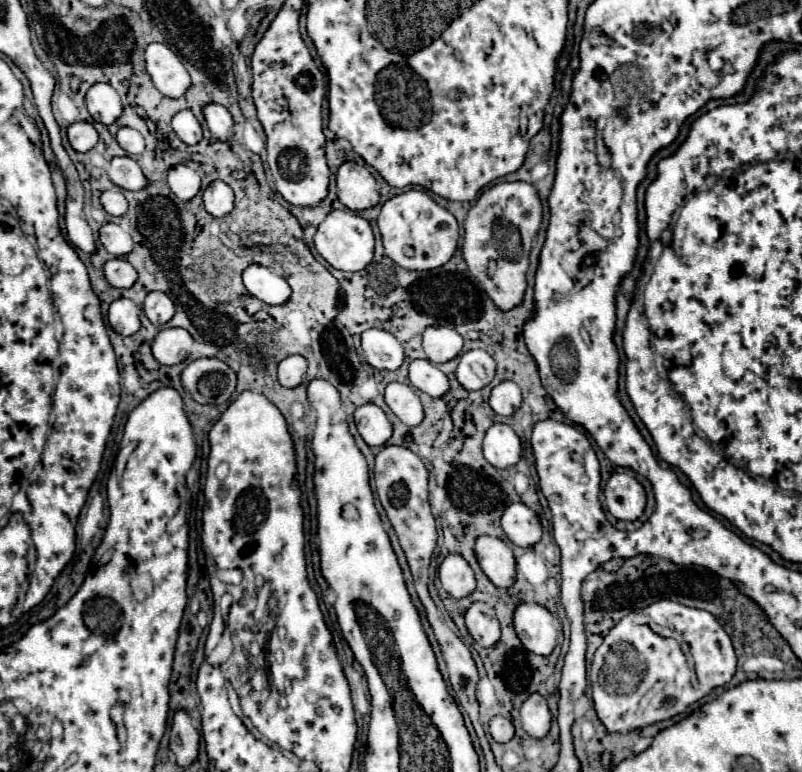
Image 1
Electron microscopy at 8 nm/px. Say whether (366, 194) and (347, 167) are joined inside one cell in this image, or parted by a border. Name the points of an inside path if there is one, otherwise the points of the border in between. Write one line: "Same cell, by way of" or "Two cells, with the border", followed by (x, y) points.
Same cell, by way of (347, 178)

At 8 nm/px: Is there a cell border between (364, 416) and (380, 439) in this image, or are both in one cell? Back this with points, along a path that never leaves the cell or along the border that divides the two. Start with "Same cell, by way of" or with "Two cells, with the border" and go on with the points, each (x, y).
Same cell, by way of (374, 424)

